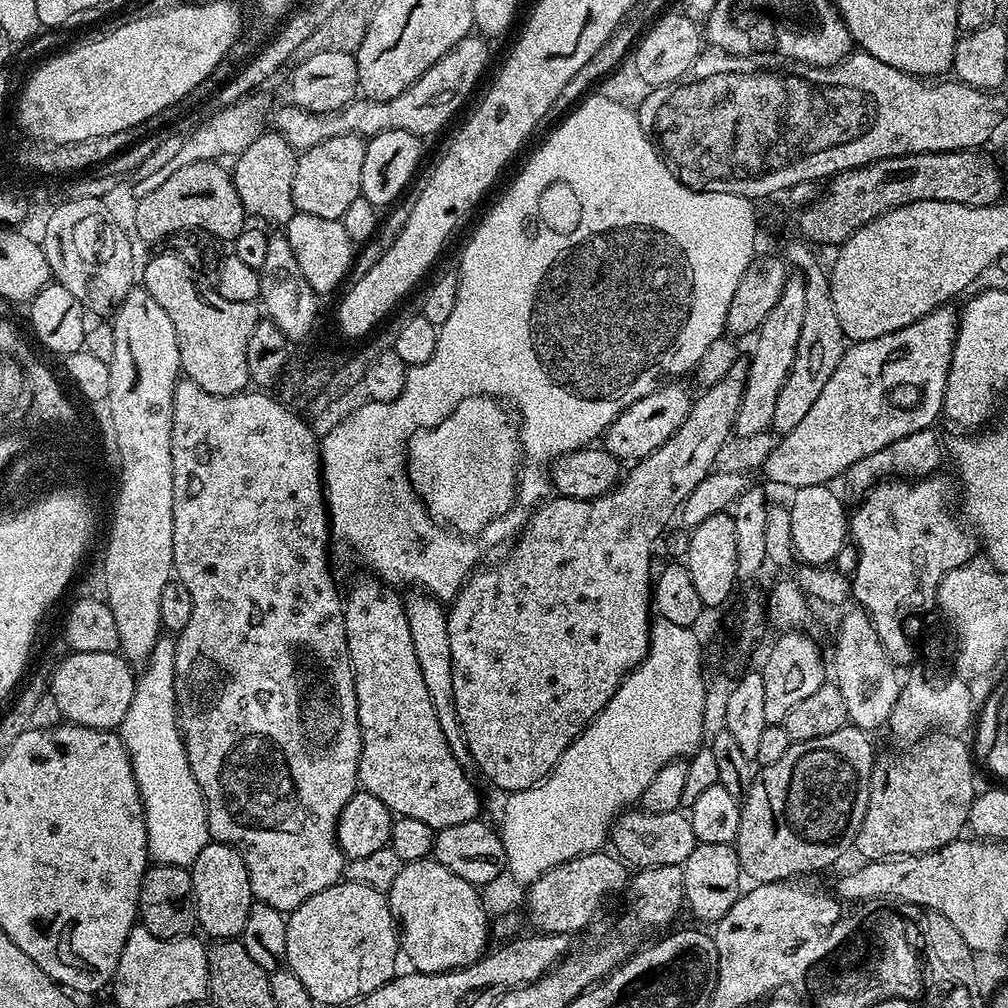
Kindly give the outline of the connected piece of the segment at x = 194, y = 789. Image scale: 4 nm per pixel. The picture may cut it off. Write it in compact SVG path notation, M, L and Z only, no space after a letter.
M161 638L156 641L154 650L143 665L144 673L139 673L126 718L122 718L118 735L128 752L132 764L132 773L140 791L140 800L144 804L144 825L148 835L148 854L155 863L169 864L179 868L188 868L202 854L208 843L208 811L204 808L204 795L190 770L190 764L184 750L184 738L176 727L176 691L174 690L174 650L176 641Z

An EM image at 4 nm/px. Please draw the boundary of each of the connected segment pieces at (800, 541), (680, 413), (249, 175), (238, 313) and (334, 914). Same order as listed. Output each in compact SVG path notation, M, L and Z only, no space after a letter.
M828 484L802 486L791 493L792 504L787 505L790 514L792 551L801 565L828 566L850 540L850 512L840 501L838 493Z
M665 383L646 398L634 402L629 408L623 408L612 421L612 425L604 429L602 437L604 451L621 462L635 462L646 458L654 450L658 450L658 446L665 444L692 409L694 399L693 393L688 393L686 389L679 388L676 384L679 383Z
M264 130L248 148L235 157L236 168L231 169L232 181L238 190L245 213L269 216L272 220L287 222L294 215L294 185L298 180L298 152L289 141L275 130Z
M172 250L154 257L142 268L143 287L174 322L183 375L212 396L234 396L250 384L246 350L258 319L257 305L227 300L215 290L207 292L196 280L196 271Z
M341 882L311 896L287 917L286 967L298 974L302 986L310 990L310 998L320 1004L348 1004L369 996L397 975L398 925L392 917L391 906L385 893L370 886Z

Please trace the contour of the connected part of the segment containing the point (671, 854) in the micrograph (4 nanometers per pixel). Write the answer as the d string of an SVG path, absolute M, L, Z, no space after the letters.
M625 810L616 817L610 829L610 844L613 844L615 855L629 865L637 864L637 869L657 868L658 866L684 865L686 858L696 849L698 841L690 826L687 815L677 810L670 814L650 814L643 810Z

